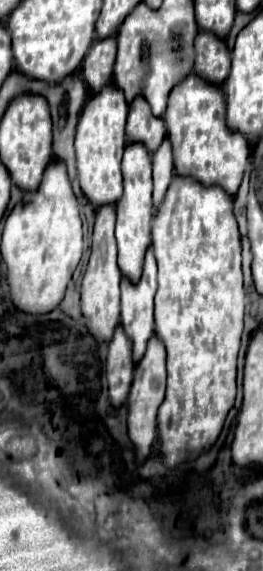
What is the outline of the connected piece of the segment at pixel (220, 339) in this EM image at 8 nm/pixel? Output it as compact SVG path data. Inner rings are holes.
M174 174L162 204L158 206L158 210L154 212L154 220L152 220L152 248L154 248L154 256L158 262L158 292L154 298L154 321L156 327L156 336L164 342L166 346L166 354L168 354L168 384L166 384L166 398L158 410L158 436L160 436L160 452L164 454L164 462L166 466L176 466L178 462L186 460L186 458L194 458L198 456L202 450L210 448L222 426L226 420L228 410L234 406L234 398L236 398L236 356L238 356L238 348L240 348L240 336L242 336L242 328L244 328L246 293L243 286L242 273L242 244L240 244L240 232L238 232L238 222L234 218L232 212L232 196L226 194L226 190L222 190L220 186L202 186L198 180L190 178L190 176L178 176Z

